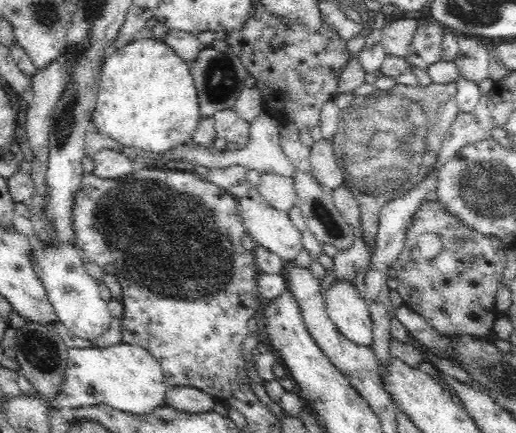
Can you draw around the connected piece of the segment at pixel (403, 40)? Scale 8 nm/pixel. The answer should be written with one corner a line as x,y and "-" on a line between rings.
401,18
387,23
380,39
386,55
406,59
414,48
413,40
419,26
420,23
413,18

